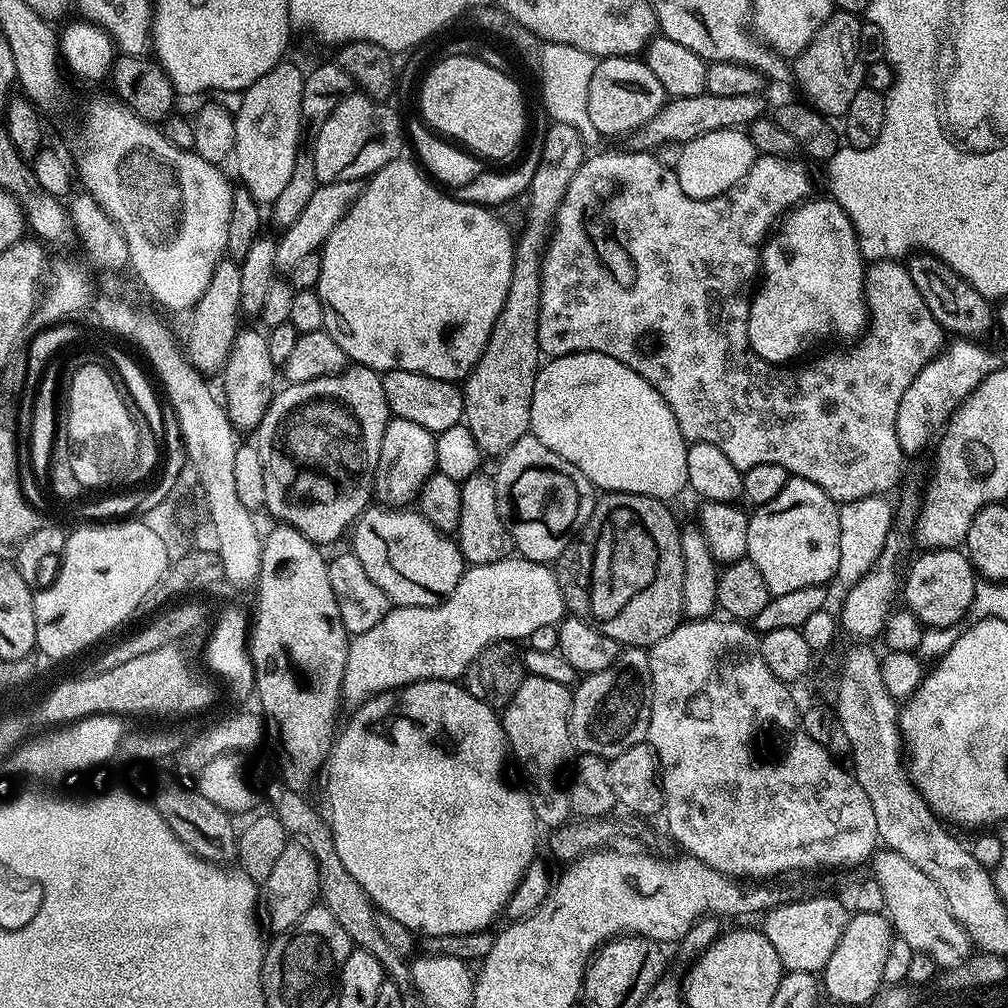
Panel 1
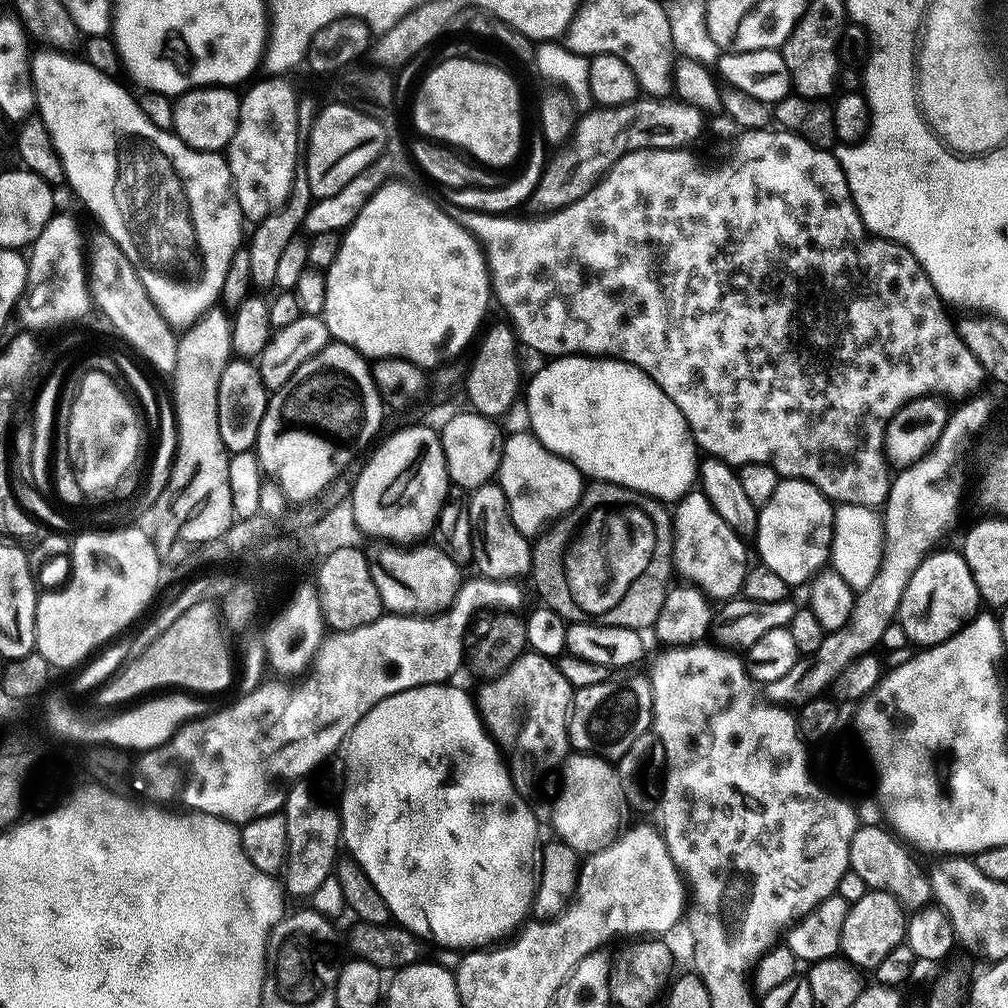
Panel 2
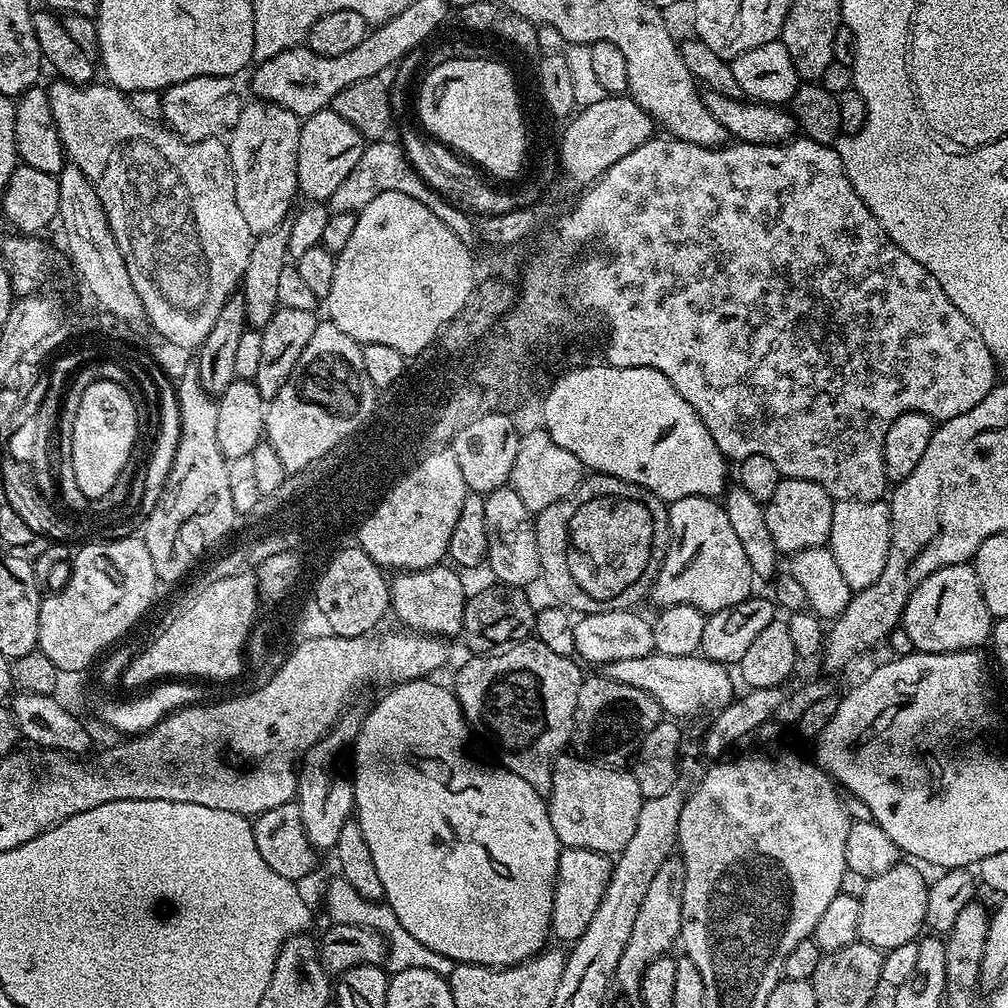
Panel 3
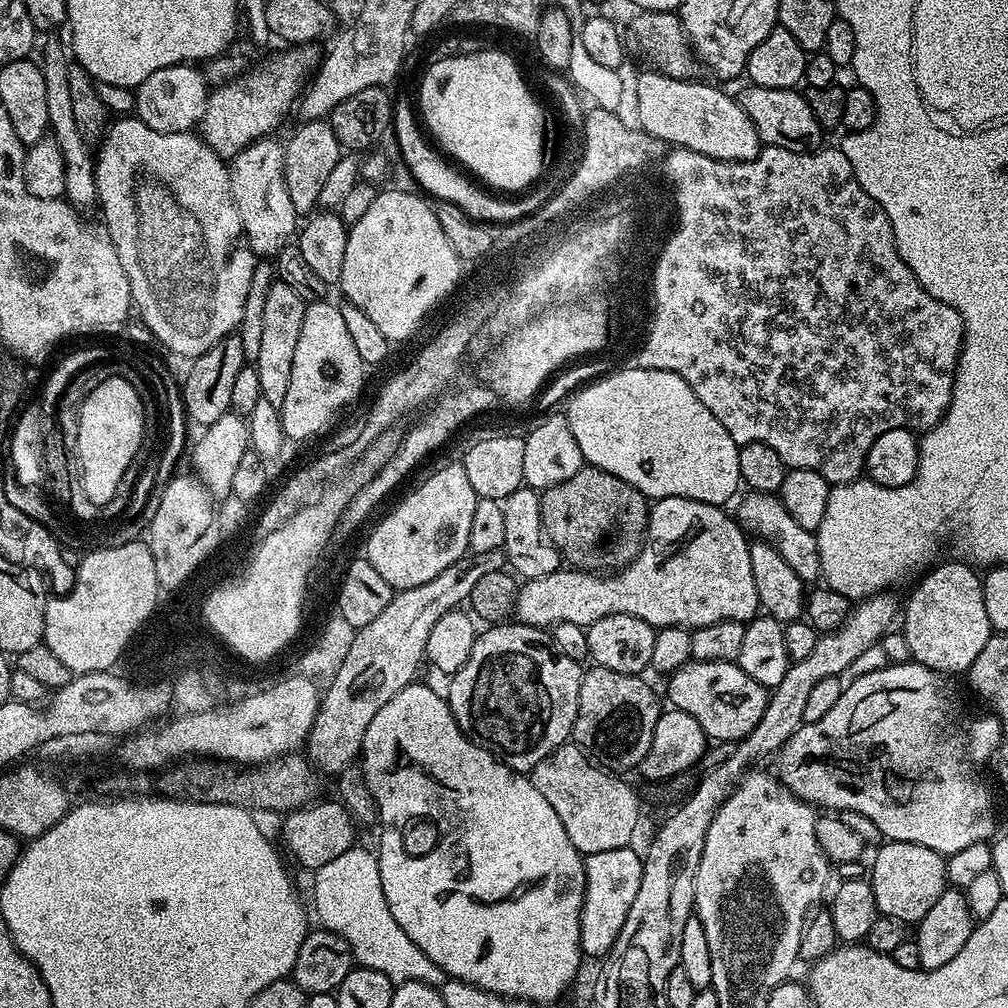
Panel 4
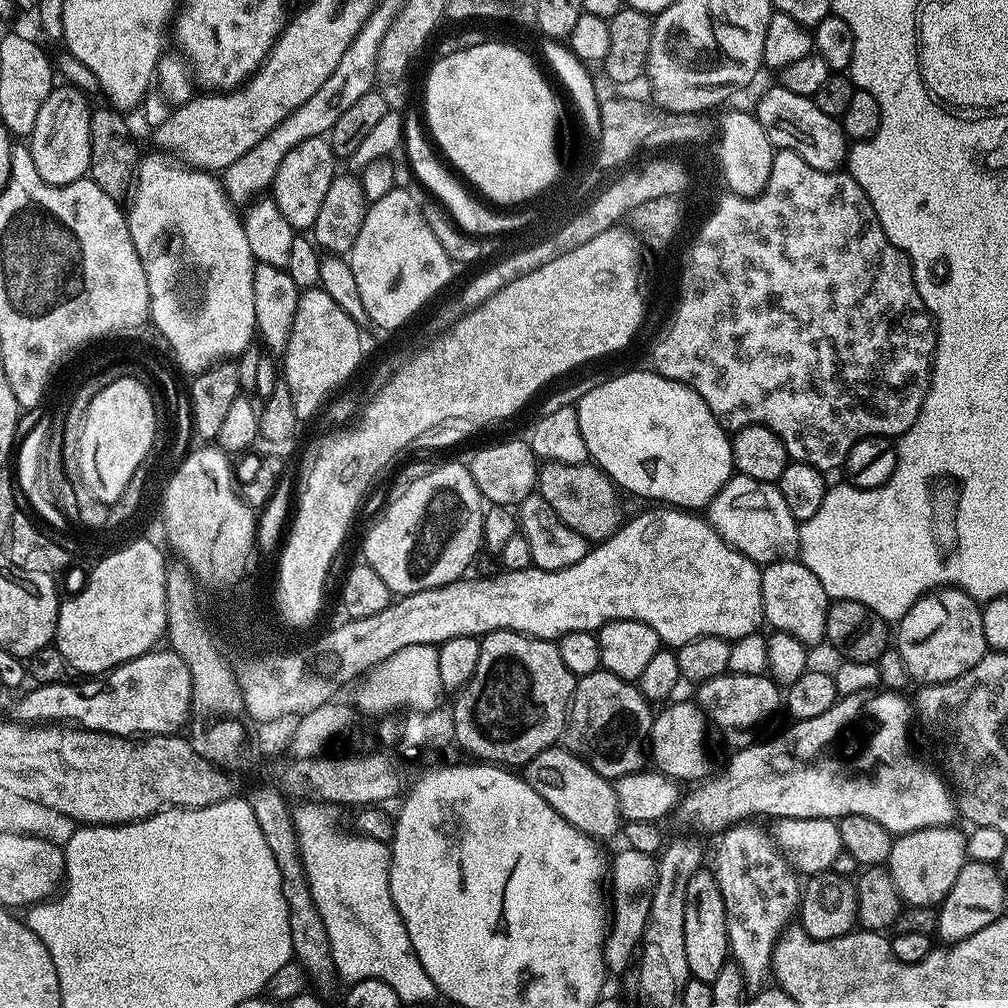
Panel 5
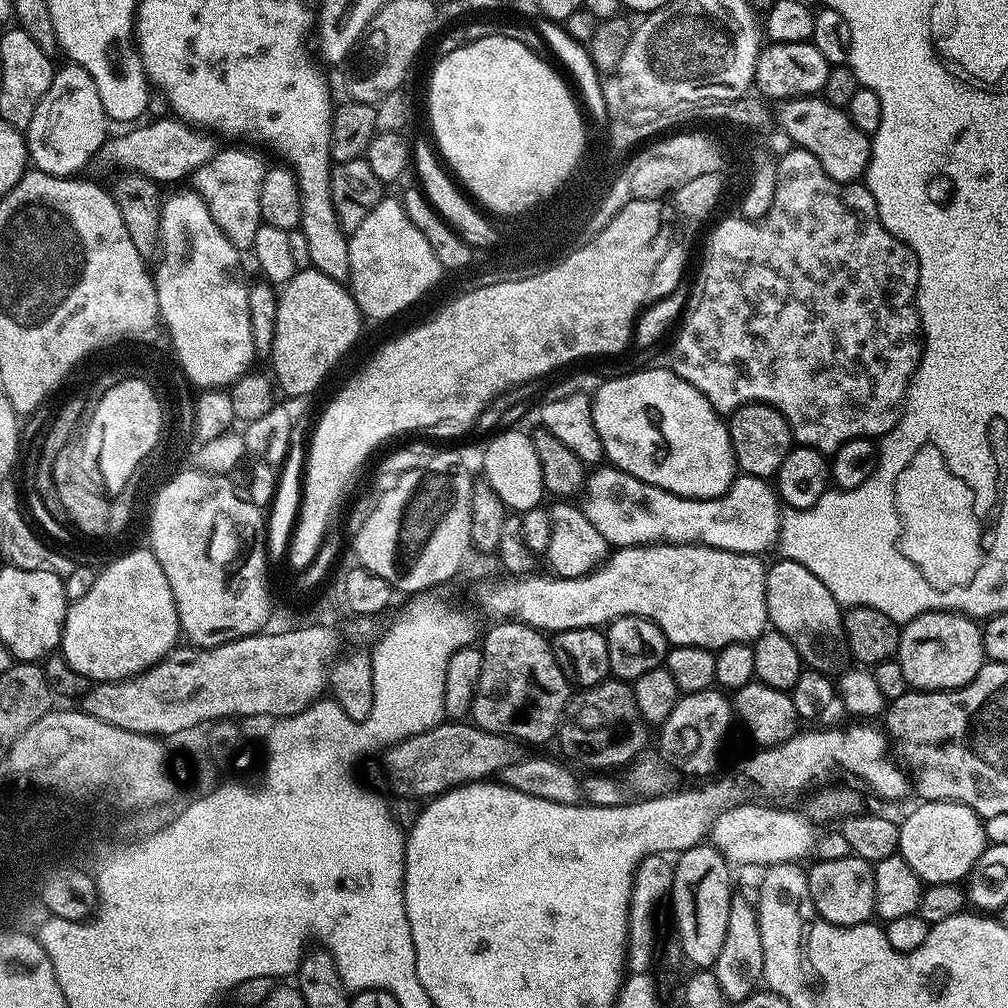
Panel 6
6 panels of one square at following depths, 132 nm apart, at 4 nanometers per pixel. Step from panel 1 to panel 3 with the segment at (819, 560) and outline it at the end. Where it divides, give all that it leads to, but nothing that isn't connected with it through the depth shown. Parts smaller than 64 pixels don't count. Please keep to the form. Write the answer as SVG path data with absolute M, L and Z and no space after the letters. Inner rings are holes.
M782 478L774 498L764 510L766 526L772 535L772 545L777 553L791 554L807 548L818 548L829 543L832 534L832 505L834 501L821 484L809 480Z

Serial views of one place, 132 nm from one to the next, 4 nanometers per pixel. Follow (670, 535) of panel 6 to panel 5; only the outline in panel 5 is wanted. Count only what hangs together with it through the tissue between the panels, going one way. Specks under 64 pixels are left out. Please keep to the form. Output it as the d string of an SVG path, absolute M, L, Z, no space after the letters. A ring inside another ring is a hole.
M732 475L708 505L706 519L729 546L749 556L755 564L767 566L779 560L791 560L800 551L800 524L790 514L790 506L786 506L786 498L782 498L775 483Z

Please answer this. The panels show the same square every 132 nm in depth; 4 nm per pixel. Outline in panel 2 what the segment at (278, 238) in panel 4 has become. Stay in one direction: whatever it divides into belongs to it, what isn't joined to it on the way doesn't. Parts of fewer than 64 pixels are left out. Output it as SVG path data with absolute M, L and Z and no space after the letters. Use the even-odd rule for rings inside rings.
M272 74L269 80L257 79L248 93L241 95L240 116L237 118L237 129L226 149L228 169L232 175L234 198L240 207L240 215L245 221L258 222L284 204L292 189L292 179L296 173L298 157L302 152L302 133L298 130L296 101L298 92L292 89L288 78Z

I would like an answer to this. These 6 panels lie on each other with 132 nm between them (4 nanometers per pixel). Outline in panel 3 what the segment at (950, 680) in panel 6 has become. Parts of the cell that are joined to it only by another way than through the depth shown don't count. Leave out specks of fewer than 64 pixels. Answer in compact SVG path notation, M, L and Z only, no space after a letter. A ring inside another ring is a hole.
M971 563L955 564L946 566L930 578L926 578L910 594L910 602L906 602L906 610L902 627L906 634L910 634L910 642L913 649L918 652L967 652L979 649L980 643L987 641L992 635L994 618L986 610L986 602L982 598L982 590L978 586L976 571L973 570Z

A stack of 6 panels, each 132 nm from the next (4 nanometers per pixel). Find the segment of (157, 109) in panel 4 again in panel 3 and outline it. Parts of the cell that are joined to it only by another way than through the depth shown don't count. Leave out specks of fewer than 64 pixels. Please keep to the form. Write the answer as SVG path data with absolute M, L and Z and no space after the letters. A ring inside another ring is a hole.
M195 76L186 82L172 84L161 93L163 123L188 143L223 135L236 124L242 107L242 99L240 100L233 83L235 81L231 77Z

